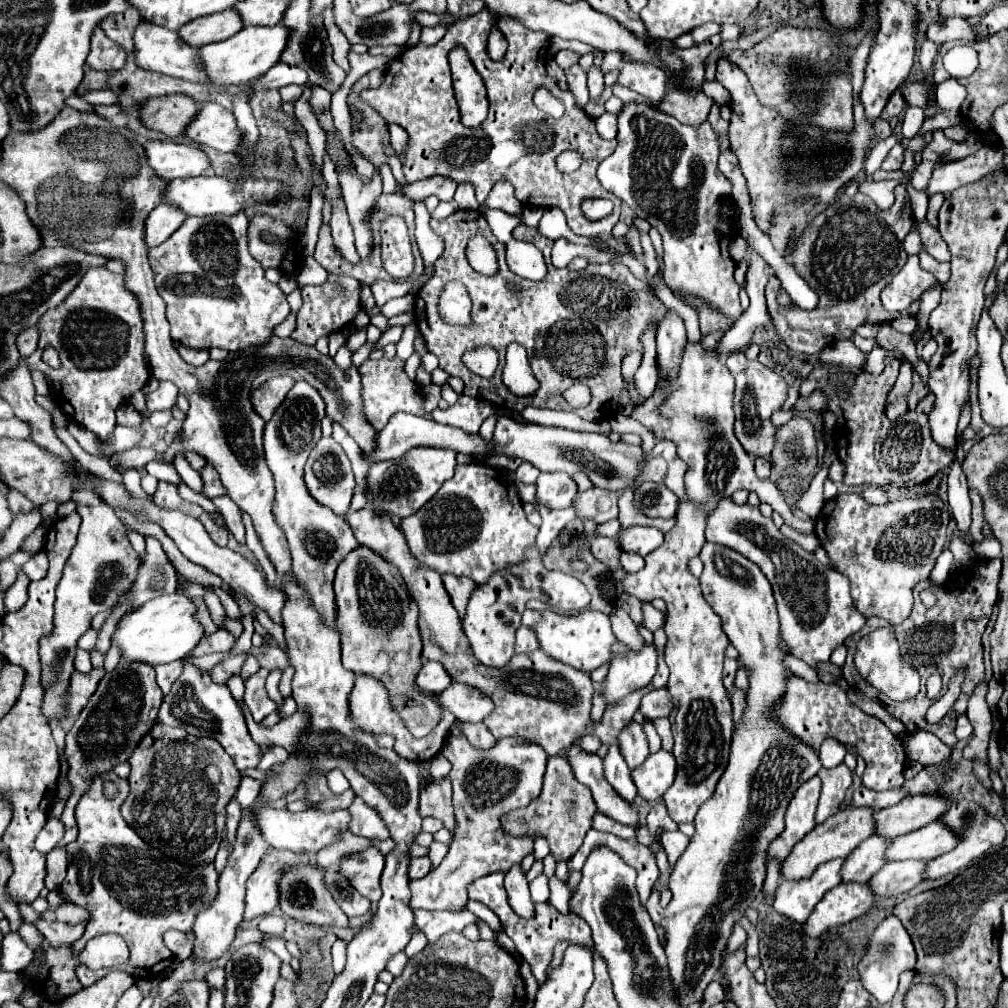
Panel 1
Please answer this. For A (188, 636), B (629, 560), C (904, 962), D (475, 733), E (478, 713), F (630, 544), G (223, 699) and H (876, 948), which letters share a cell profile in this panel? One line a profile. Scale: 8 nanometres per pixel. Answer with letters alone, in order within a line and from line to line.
A
B
C H
D
E
F
G

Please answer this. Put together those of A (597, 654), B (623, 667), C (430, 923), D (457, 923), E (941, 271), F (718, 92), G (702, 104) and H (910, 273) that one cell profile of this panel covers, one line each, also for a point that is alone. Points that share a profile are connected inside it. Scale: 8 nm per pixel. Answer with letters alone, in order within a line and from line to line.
A
B
C D
E
F
G
H

